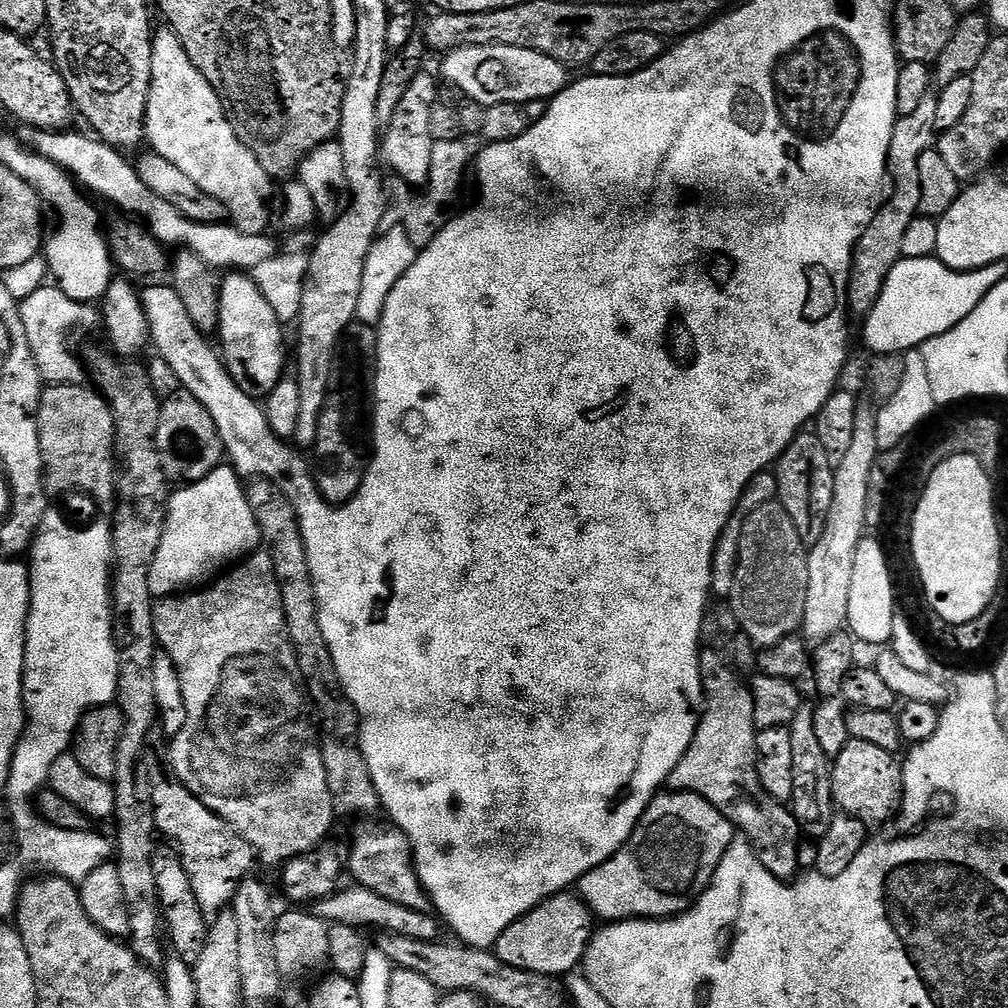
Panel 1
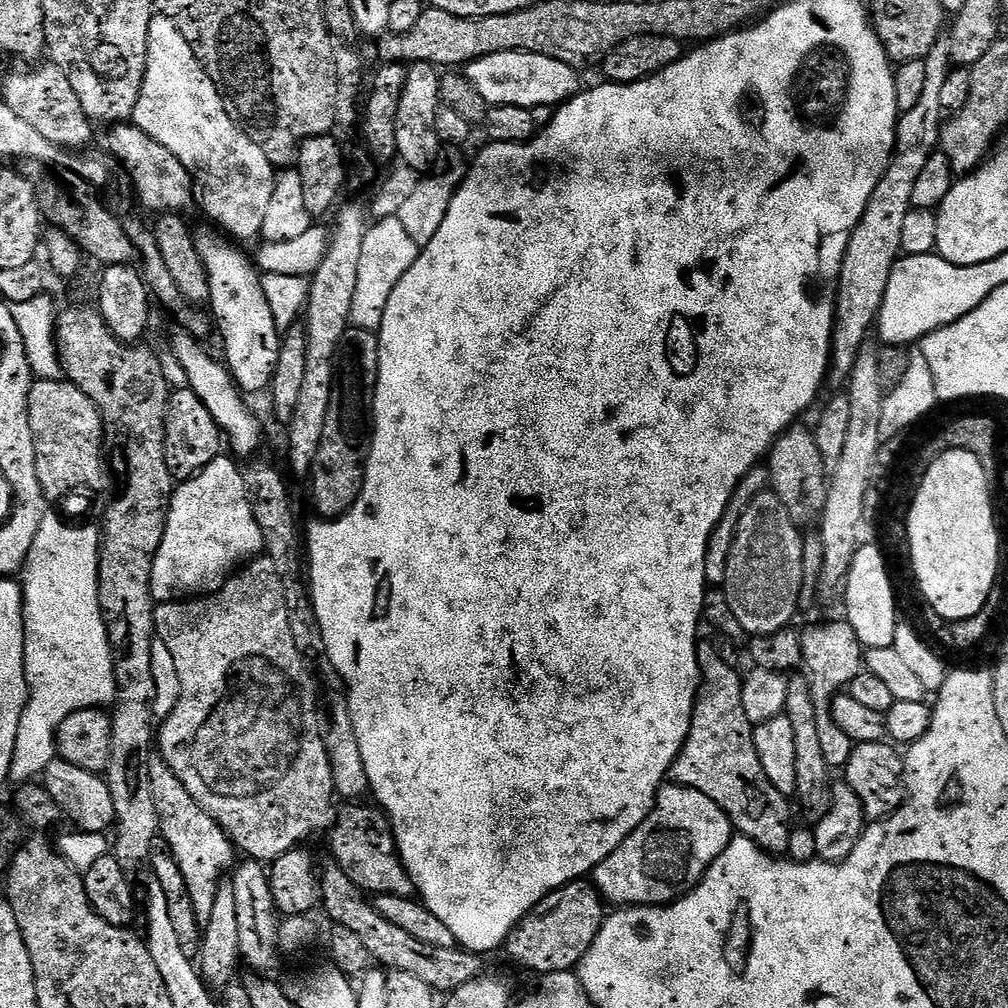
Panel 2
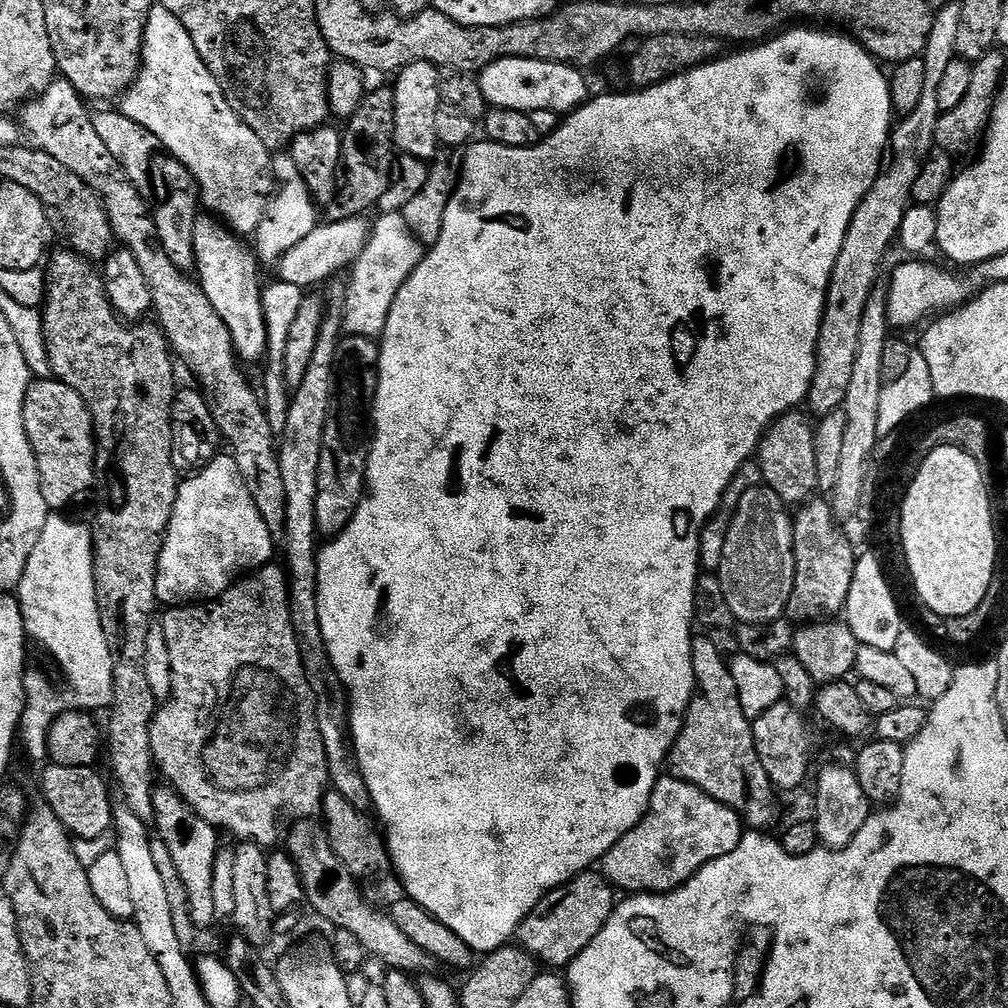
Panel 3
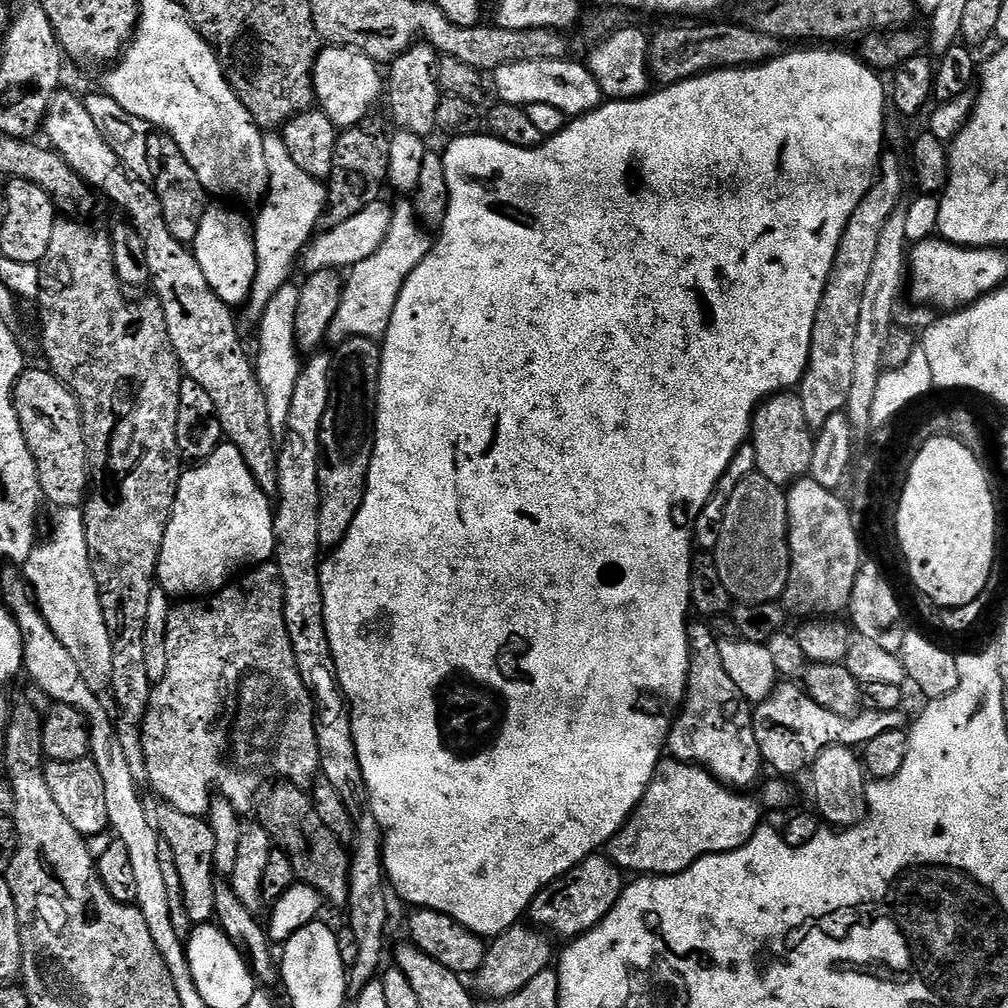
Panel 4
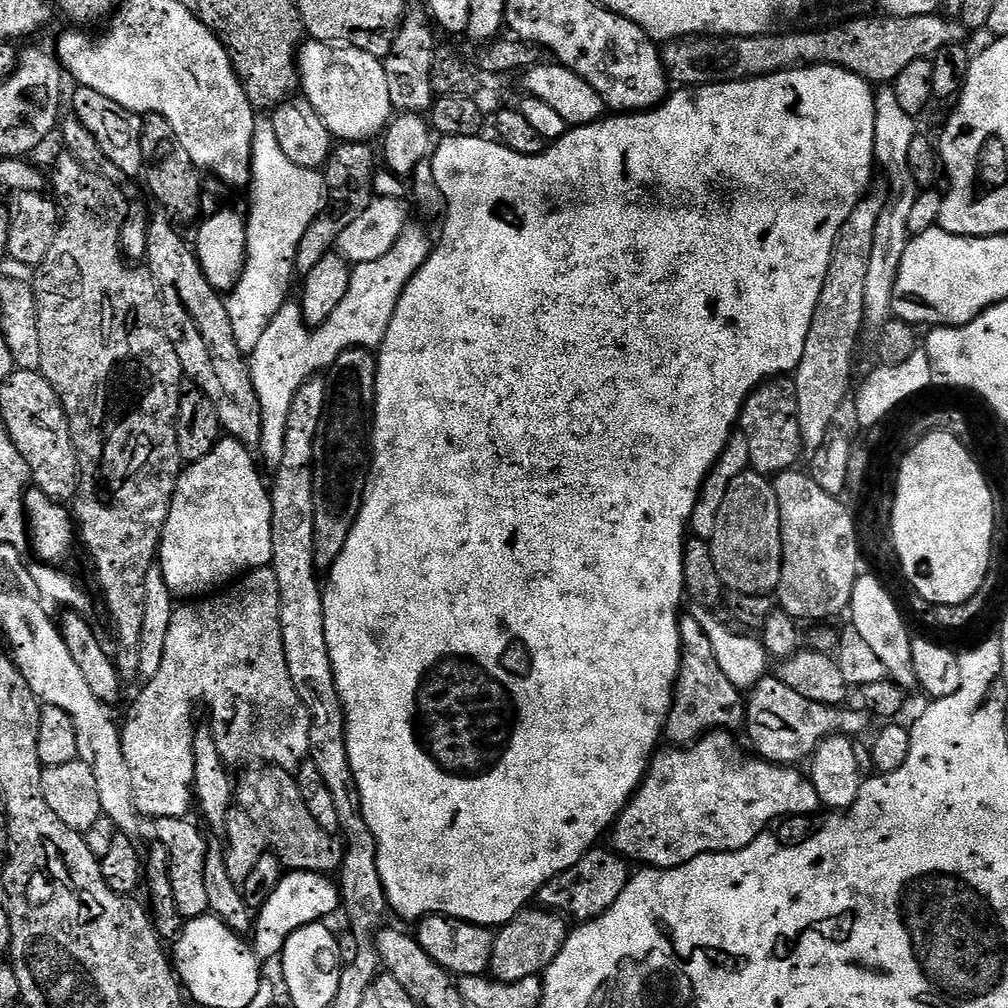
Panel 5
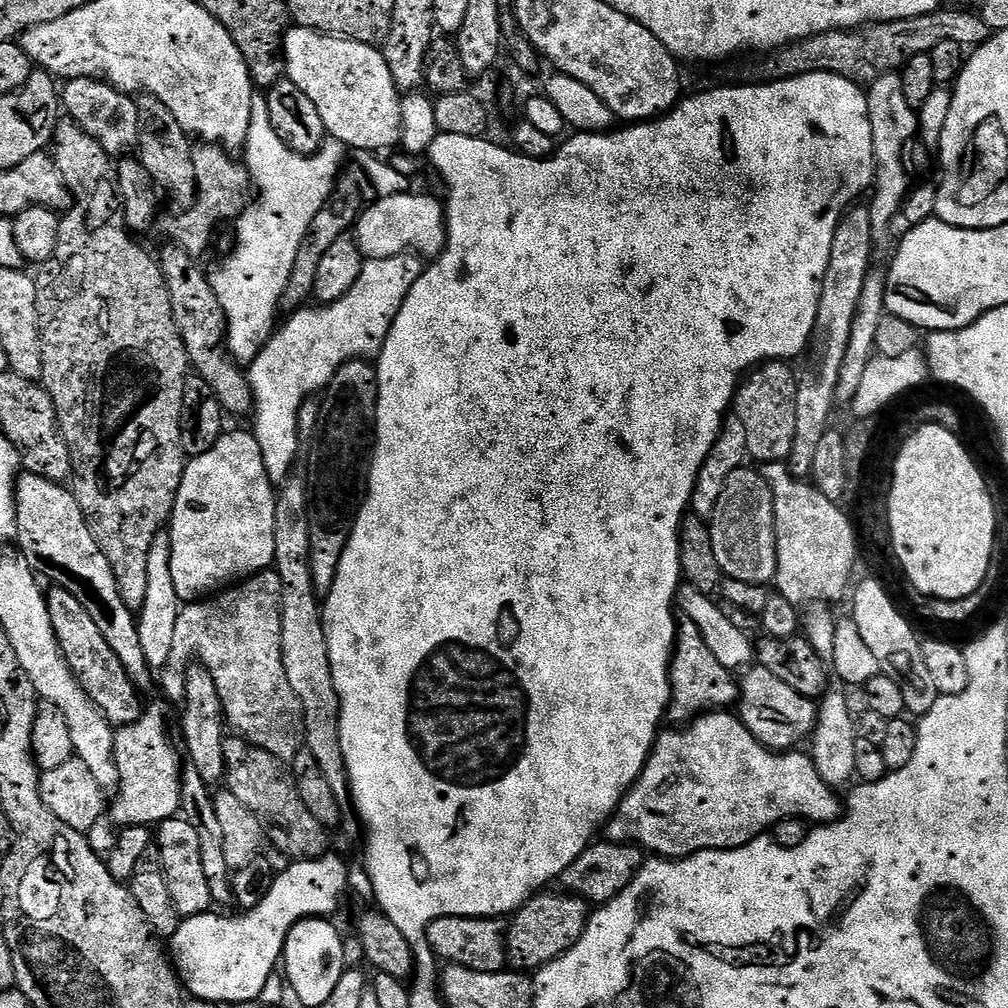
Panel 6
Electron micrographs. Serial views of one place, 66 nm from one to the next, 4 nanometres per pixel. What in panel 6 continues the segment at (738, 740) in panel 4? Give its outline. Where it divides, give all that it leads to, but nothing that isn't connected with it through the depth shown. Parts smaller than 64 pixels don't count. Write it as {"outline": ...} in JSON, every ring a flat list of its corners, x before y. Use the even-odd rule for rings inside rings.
{"outline":[[683,614,676,616,676,642,672,645,672,659,668,665,668,685,670,694,666,716,669,721,672,719,671,723,676,726,683,726,706,712,731,709,738,700,737,677,726,666,722,666,718,658,714,658,710,646,706,646,706,638,702,638,702,630,698,630,698,625]]}

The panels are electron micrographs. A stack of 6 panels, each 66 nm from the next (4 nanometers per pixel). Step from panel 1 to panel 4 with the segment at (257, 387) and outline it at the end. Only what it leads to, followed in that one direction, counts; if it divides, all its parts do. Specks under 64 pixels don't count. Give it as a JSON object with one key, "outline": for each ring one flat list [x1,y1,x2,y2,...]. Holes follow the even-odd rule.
{"outline":[[209,205,199,220,198,234,192,243,192,253,199,269,216,297,229,307,243,305,250,295,255,278,256,256,253,233,245,220,222,208]]}

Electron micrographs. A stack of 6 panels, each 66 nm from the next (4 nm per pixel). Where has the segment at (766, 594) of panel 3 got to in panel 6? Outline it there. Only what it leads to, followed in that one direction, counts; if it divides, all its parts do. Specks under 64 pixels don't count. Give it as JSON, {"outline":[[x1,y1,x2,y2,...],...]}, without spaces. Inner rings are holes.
{"outline":[[751,467,734,470,734,474,730,474,730,479,726,481,722,498,718,498,718,506,714,506,710,521,712,541,718,566,727,579,768,586,775,581,778,566,774,498,770,494,770,486,766,486,763,471]]}

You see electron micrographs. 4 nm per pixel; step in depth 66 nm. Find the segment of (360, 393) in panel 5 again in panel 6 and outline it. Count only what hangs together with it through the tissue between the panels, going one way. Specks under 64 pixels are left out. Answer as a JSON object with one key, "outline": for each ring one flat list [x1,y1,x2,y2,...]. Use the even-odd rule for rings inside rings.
{"outline":[[347,360,342,367,336,371,334,378,328,383,322,399,319,401,320,417,316,423,316,431,310,437,312,449,308,452,308,472,306,471,306,483,308,486,308,517,310,518,310,578,314,582,314,590,317,597,327,597,328,591,334,586,334,578,338,578,338,562,342,562,342,554,350,542,352,527,356,524,356,515,360,512,360,507,368,497,368,475,372,465,372,450,376,443,376,407,378,406,378,374,376,373,377,365,363,360]]}

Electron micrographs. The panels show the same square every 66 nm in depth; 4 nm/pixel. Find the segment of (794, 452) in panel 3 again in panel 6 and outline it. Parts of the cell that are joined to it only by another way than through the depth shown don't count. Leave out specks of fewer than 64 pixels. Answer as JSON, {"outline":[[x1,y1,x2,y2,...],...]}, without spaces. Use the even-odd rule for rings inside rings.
{"outline":[[770,360,767,364,761,364,749,371,740,381,736,390,734,401,734,414,742,418,742,426,746,426,746,446,749,457,757,465,778,464,787,461,794,443,794,430,797,425,795,418,795,396,798,376,792,373,793,365,782,360]]}

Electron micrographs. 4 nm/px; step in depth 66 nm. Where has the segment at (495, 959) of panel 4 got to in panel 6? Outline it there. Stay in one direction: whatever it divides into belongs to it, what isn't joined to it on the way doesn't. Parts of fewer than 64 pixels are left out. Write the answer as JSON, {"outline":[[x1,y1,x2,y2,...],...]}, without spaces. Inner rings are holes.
{"outline":[[544,890,527,900,516,909,508,929,508,964,516,970,539,970,554,958,570,951,582,938,588,925,590,905,581,896,573,896,567,891]]}

